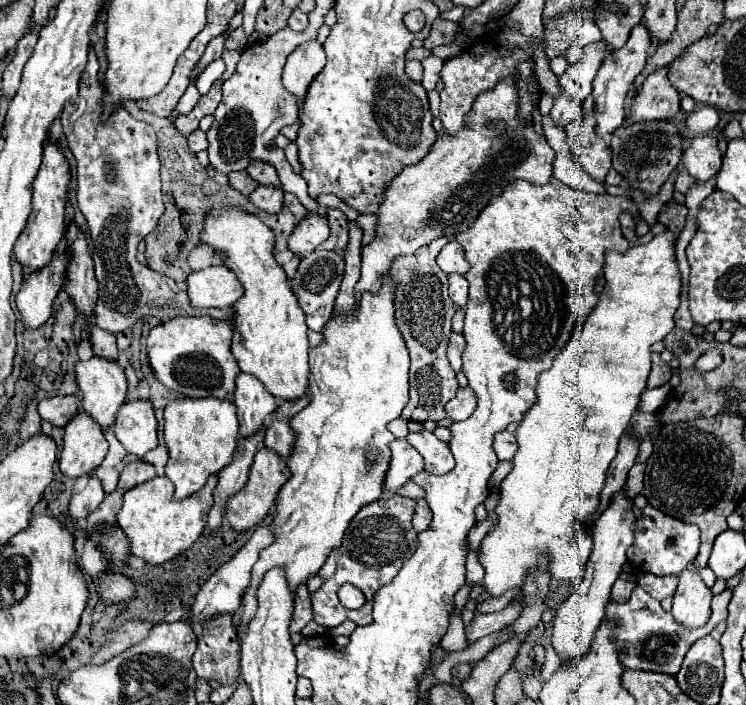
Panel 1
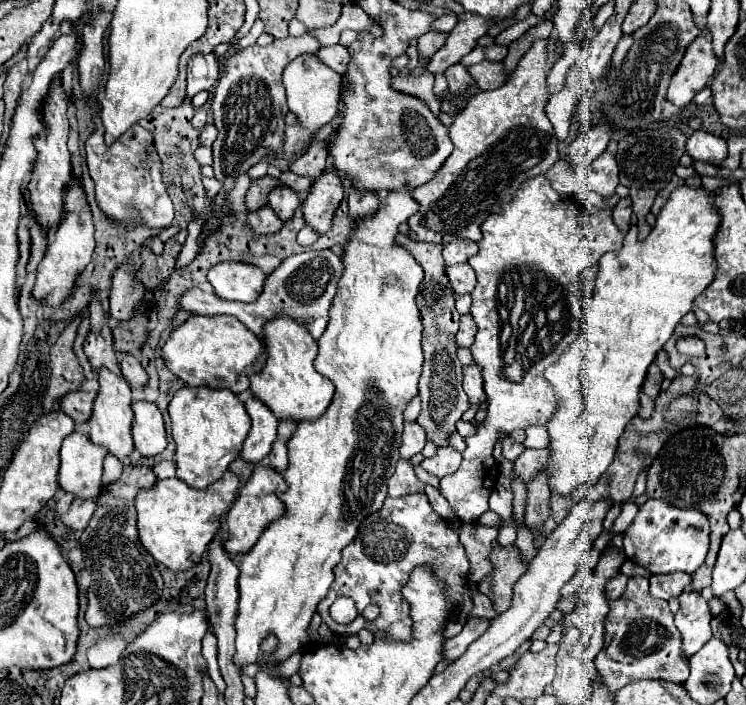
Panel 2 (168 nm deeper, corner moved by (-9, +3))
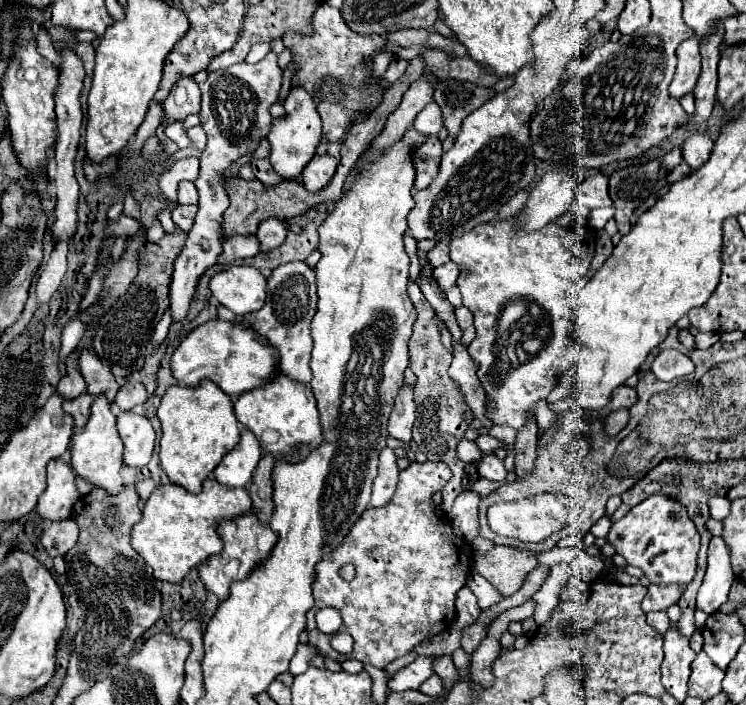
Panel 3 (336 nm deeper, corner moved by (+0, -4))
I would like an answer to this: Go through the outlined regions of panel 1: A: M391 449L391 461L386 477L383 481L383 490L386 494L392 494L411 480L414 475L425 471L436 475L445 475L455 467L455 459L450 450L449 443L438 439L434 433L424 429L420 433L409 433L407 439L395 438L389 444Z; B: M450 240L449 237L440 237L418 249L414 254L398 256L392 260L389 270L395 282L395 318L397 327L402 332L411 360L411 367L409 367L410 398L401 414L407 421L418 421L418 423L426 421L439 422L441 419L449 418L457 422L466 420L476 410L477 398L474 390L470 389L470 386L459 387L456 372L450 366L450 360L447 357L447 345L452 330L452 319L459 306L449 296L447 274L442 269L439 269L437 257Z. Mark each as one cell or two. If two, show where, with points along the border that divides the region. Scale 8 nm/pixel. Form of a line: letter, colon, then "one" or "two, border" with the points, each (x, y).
A: two, border (407, 439), (422, 457), (423, 469)
B: two, border (459, 387), (444, 406), (447, 417)

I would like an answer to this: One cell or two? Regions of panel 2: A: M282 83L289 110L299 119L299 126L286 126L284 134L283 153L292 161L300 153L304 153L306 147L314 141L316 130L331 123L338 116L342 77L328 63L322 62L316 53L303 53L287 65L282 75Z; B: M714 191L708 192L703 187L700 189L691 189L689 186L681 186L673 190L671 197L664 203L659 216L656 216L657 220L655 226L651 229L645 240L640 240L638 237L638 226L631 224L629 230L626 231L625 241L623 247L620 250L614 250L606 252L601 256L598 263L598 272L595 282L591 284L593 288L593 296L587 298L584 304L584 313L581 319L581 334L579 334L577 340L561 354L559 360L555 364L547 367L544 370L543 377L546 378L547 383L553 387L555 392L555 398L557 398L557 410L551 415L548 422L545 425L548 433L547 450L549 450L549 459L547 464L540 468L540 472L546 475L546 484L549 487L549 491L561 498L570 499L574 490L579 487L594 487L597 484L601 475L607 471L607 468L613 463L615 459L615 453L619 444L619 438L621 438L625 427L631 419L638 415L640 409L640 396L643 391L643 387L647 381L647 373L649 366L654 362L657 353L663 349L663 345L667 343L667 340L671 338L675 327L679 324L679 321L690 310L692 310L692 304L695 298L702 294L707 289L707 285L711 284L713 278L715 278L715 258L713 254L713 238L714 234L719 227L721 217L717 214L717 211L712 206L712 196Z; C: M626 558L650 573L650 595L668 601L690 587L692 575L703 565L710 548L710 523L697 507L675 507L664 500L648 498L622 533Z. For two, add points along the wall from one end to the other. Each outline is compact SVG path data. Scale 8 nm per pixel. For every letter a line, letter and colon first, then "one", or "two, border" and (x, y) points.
A: one
B: one
C: two, border (692, 574), (685, 571), (673, 571), (650, 575)

